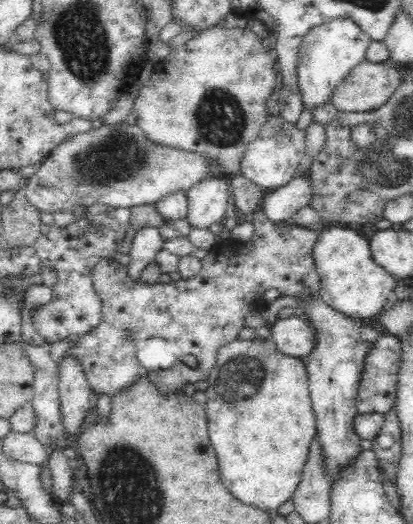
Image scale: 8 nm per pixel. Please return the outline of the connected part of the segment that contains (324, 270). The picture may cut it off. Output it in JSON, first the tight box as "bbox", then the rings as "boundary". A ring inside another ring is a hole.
{"bbox":[311,224,395,321],"boundary":[[[322,224],[311,255],[320,277],[320,297],[333,309],[349,318],[373,321],[387,304],[387,297],[394,291],[395,276],[383,269],[374,259],[370,239],[360,233],[357,226]]]}

